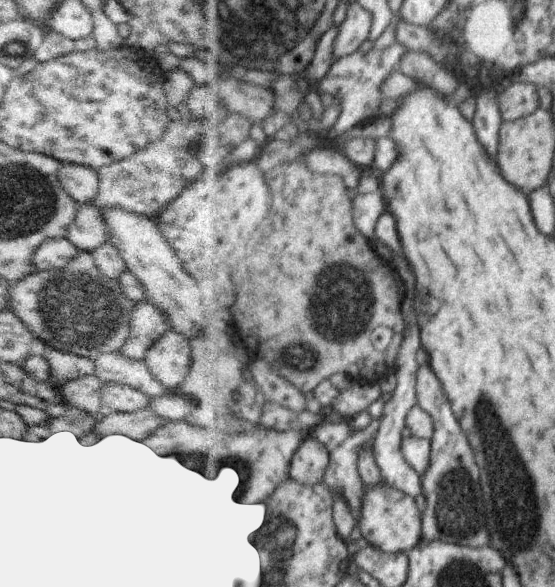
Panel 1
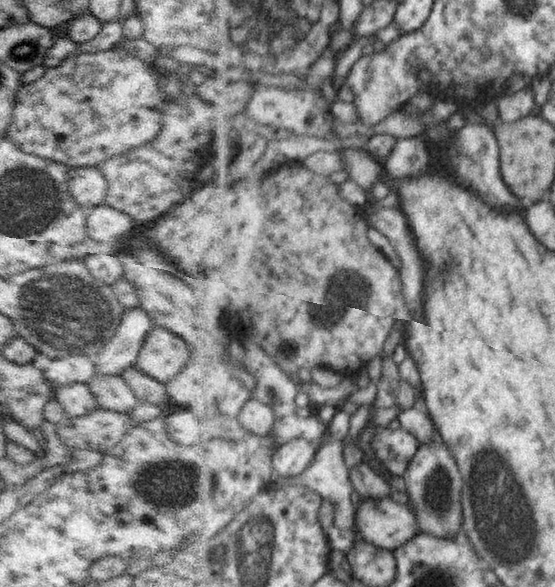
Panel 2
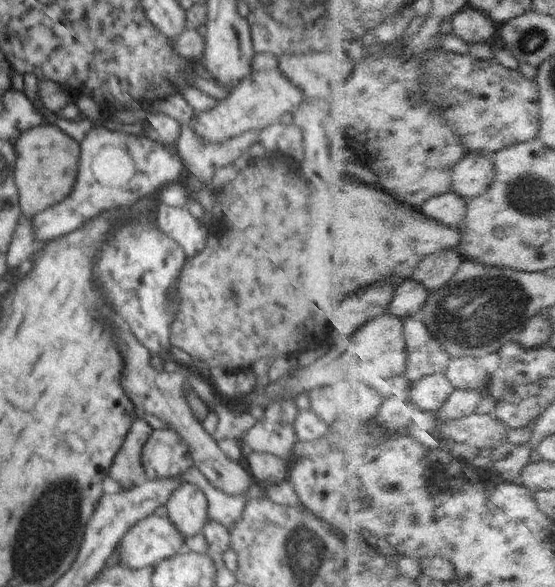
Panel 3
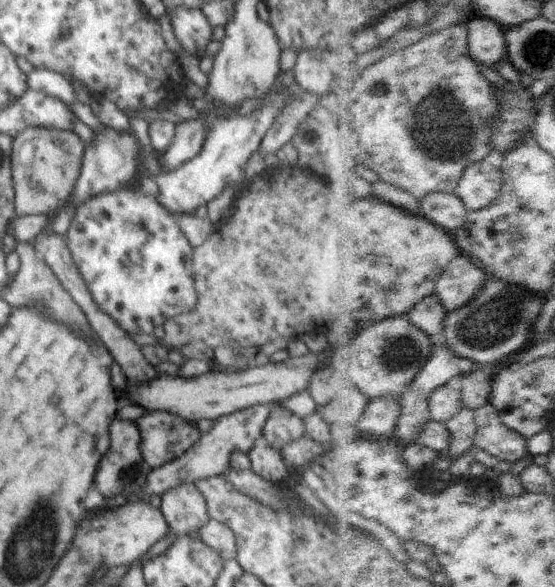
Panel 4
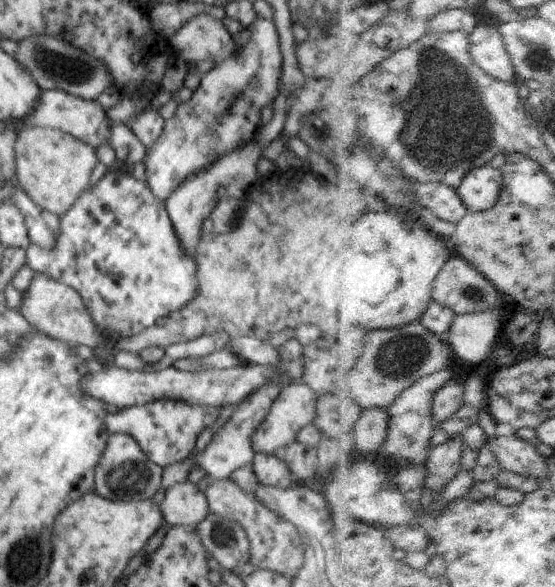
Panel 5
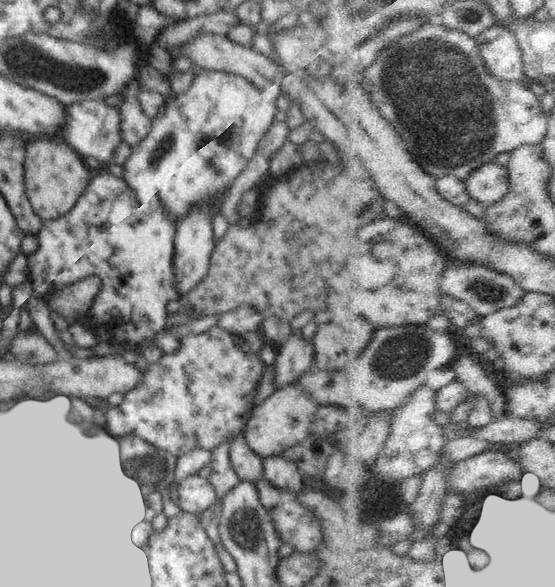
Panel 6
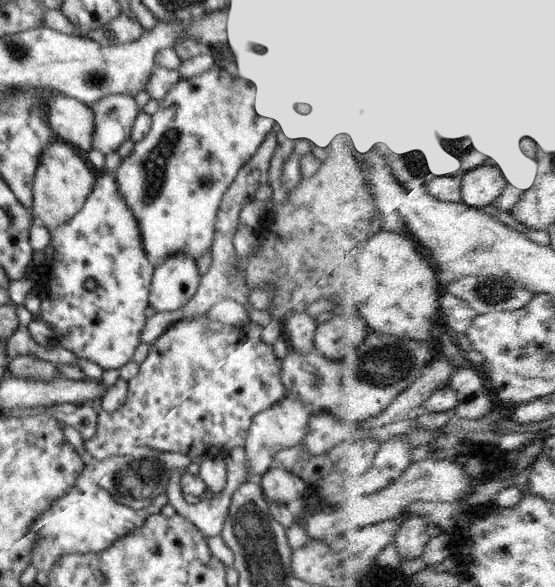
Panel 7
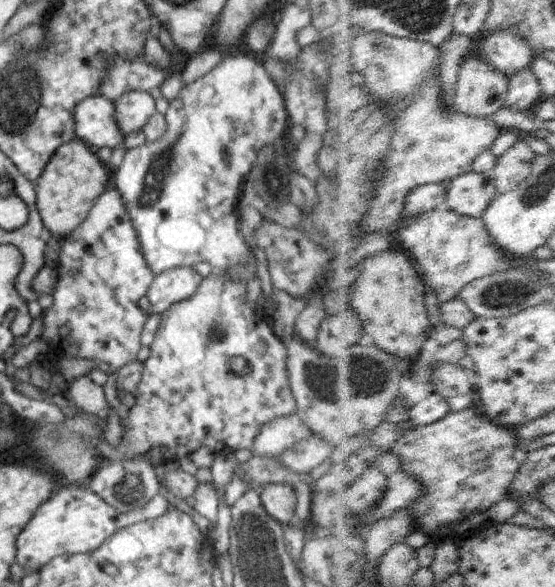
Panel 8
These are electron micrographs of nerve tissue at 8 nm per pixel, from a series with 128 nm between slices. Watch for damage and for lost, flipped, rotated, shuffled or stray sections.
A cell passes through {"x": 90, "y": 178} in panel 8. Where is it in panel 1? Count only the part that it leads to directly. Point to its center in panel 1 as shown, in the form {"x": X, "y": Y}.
{"x": 526, "y": 146}

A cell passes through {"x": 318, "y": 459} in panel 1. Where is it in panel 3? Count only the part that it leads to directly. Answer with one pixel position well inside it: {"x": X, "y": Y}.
{"x": 266, "y": 468}

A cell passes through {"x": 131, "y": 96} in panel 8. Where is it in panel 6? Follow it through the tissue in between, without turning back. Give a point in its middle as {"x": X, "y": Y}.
{"x": 94, "y": 130}

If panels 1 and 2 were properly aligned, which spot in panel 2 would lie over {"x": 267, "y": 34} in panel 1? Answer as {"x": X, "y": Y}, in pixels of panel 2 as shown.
{"x": 277, "y": 37}

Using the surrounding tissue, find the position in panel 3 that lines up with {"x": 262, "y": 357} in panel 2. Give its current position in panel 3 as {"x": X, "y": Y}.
{"x": 289, "y": 367}

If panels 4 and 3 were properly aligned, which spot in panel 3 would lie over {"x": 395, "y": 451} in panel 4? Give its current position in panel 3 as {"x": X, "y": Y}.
{"x": 402, "y": 458}

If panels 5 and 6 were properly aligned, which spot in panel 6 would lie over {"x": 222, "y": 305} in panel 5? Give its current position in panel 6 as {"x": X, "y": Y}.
{"x": 230, "y": 298}

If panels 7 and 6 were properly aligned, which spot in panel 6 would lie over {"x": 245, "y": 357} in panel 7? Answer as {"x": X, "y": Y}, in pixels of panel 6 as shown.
{"x": 247, "y": 355}

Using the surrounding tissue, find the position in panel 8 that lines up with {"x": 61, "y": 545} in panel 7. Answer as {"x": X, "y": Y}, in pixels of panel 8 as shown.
{"x": 55, "y": 550}

